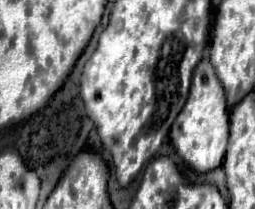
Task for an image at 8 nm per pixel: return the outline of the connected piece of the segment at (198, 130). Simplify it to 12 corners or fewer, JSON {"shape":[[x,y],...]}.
{"shape":[[205,58],[171,144],[197,172],[221,166],[229,112]]}

